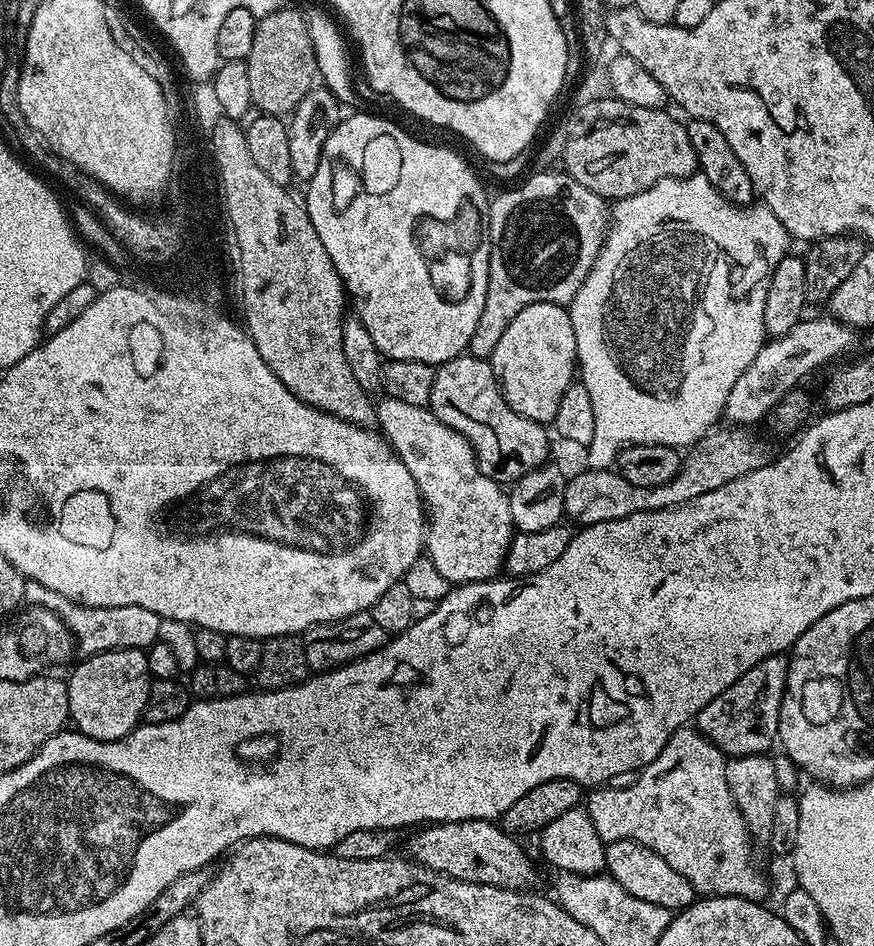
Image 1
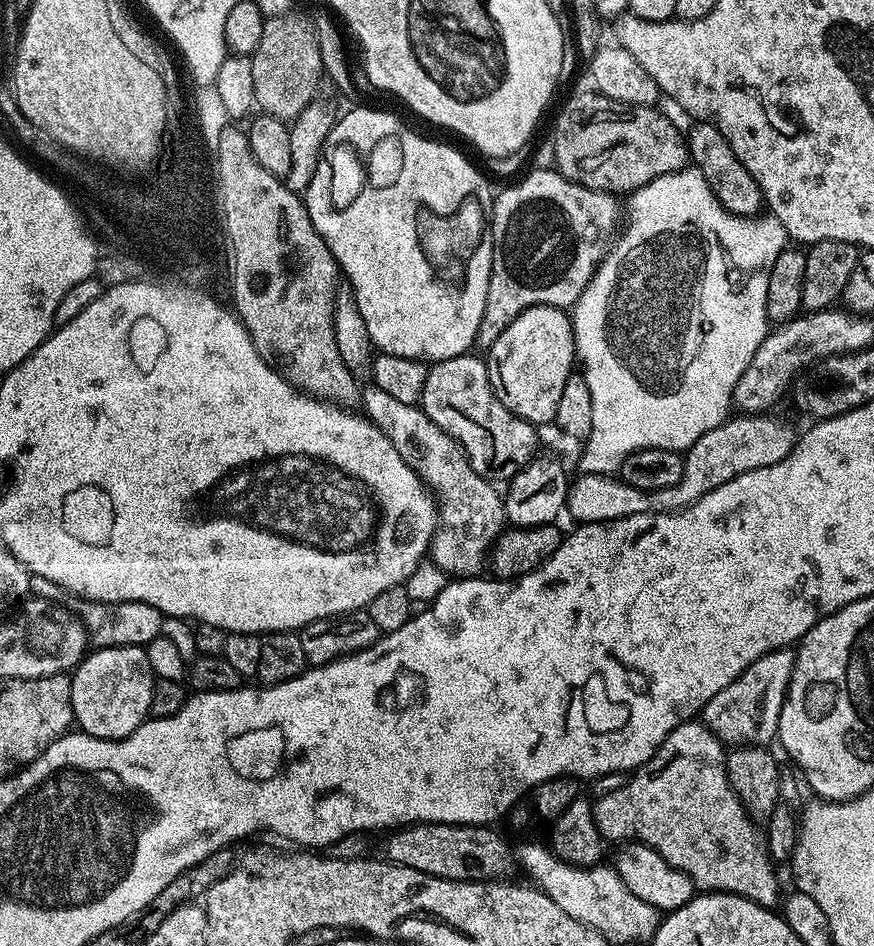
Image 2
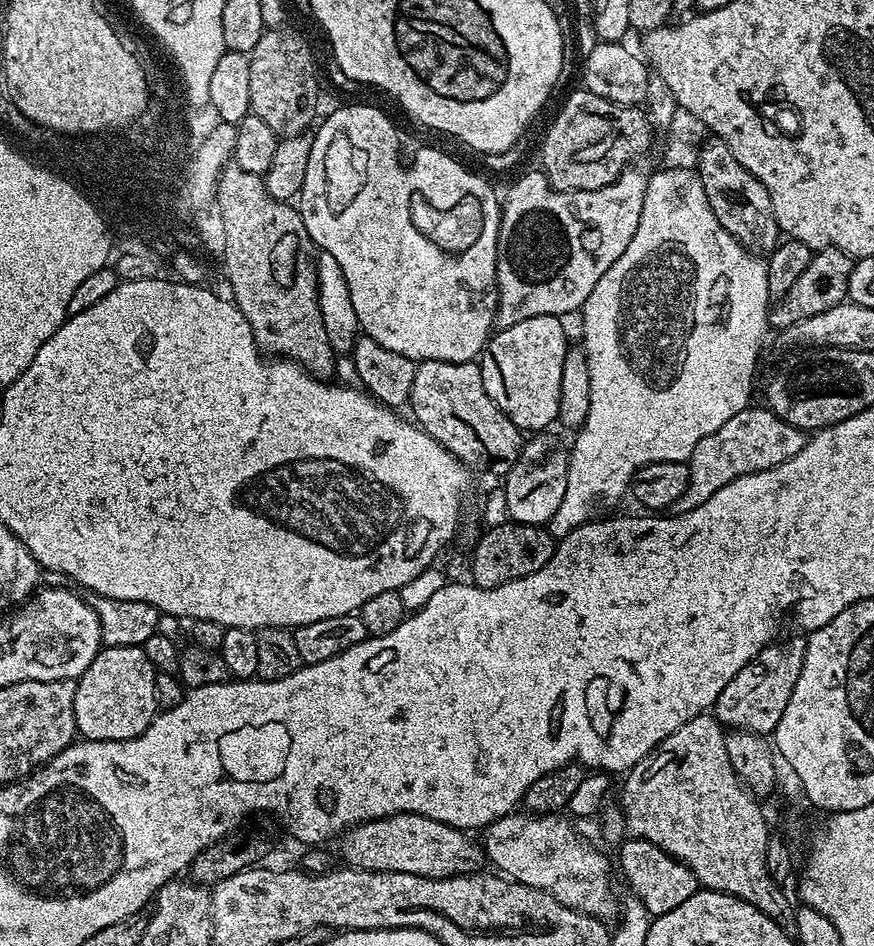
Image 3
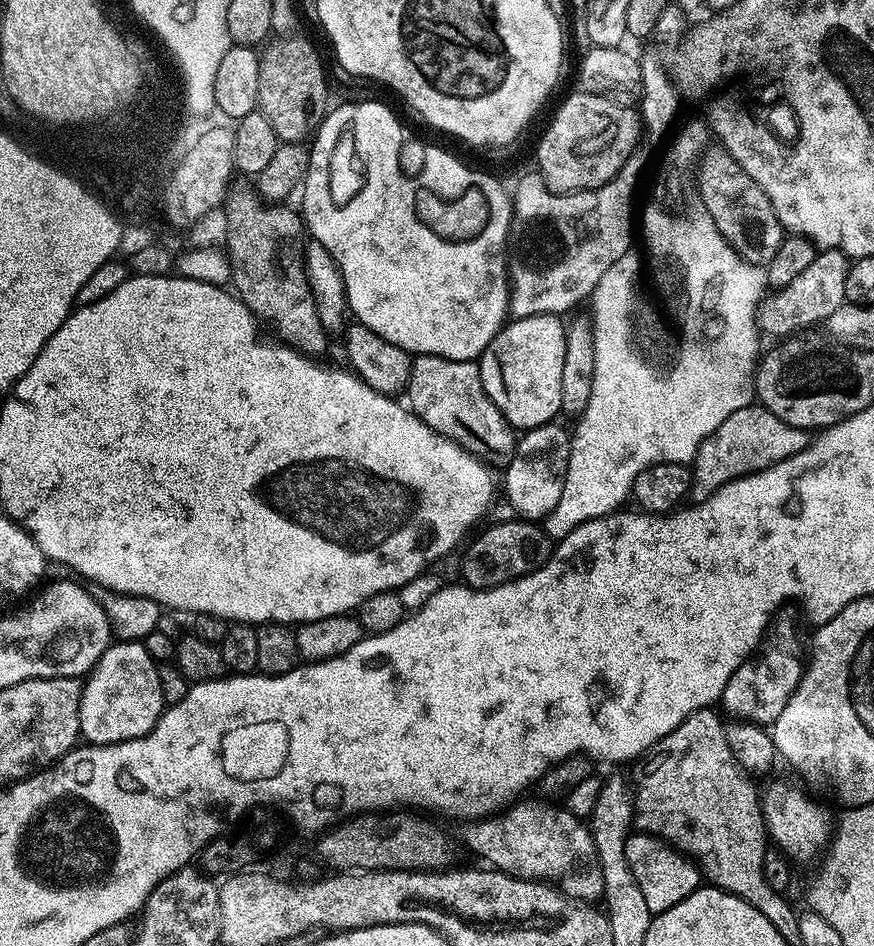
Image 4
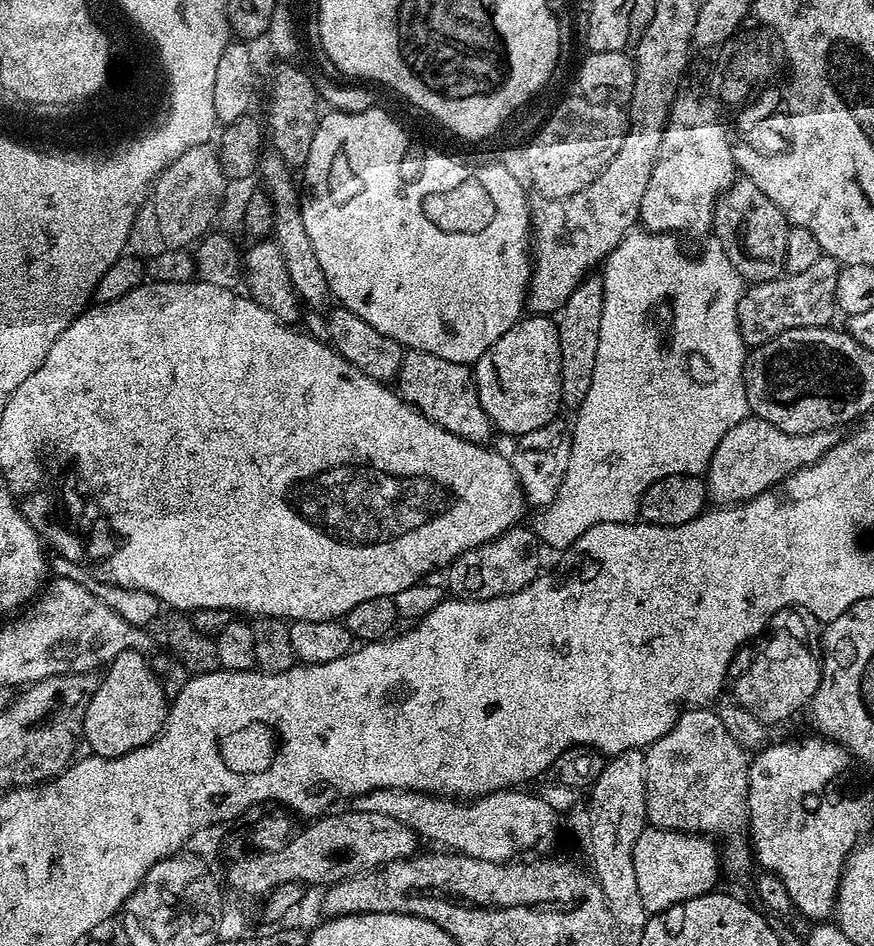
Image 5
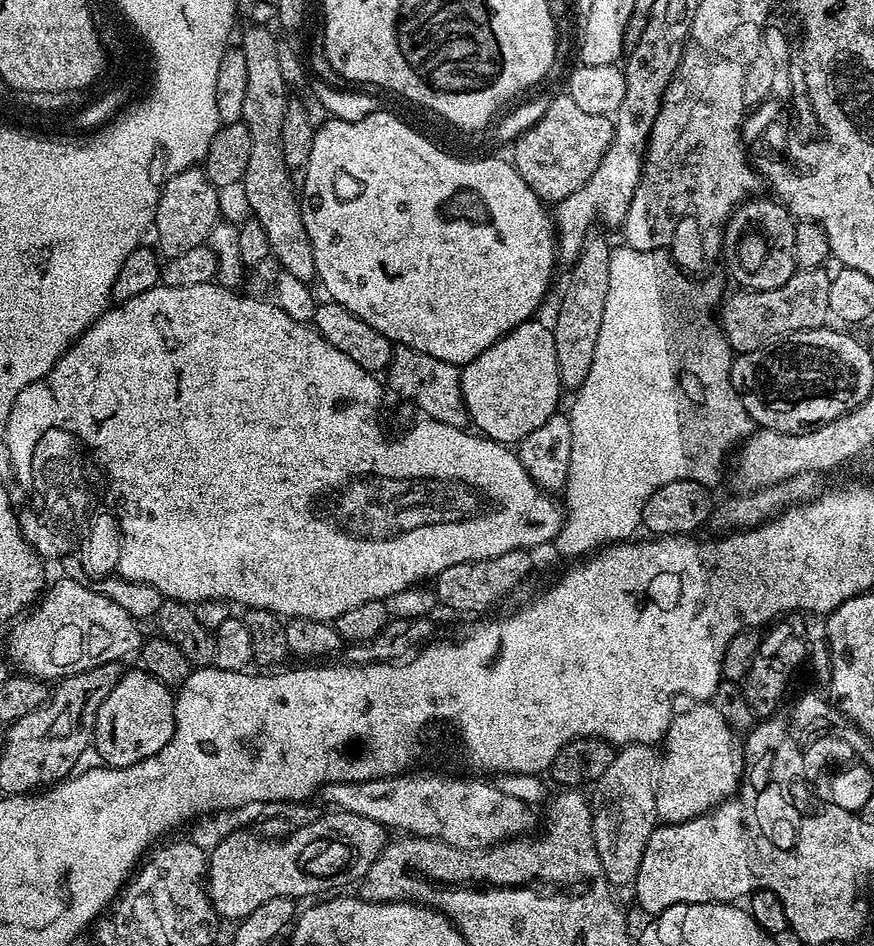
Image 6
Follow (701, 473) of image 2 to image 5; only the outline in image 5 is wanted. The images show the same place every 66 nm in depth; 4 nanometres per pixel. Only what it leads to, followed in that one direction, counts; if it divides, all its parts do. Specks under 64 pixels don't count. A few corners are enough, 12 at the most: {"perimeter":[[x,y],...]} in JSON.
{"perimeter":[[750,414],[722,434],[706,473],[727,506],[773,488],[835,446]]}

